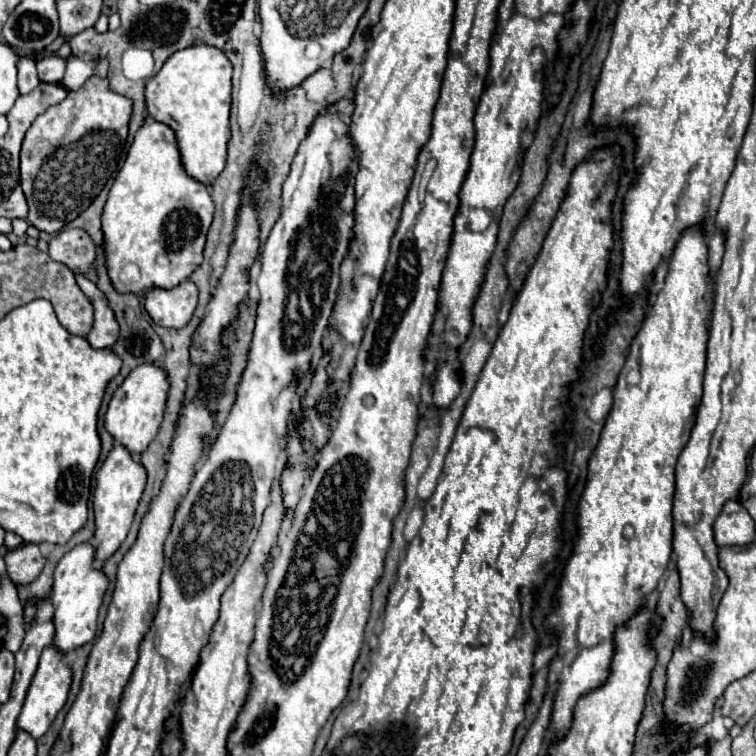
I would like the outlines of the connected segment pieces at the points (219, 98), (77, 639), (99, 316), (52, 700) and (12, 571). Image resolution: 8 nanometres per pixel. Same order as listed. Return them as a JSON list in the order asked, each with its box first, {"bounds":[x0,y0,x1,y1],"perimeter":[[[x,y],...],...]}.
[{"bounds":[145,44,233,184],"perimeter":[[[195,44],[169,56],[145,86],[149,116],[175,130],[185,172],[203,184],[211,184],[227,162],[227,144],[231,140],[231,74],[233,66],[219,48]]]},{"bounds":[51,544,109,652],"perimeter":[[[79,544],[71,552],[67,552],[57,568],[55,568],[55,582],[53,582],[53,598],[51,604],[55,608],[53,622],[55,622],[55,646],[61,652],[73,650],[91,642],[97,634],[97,614],[107,592],[109,580],[103,570],[93,568],[95,548],[91,544]]]},{"bounds":[77,274,119,348],"perimeter":[[[77,274],[77,284],[85,292],[85,296],[91,300],[93,310],[95,310],[95,322],[93,322],[91,332],[87,334],[89,344],[93,348],[111,348],[111,344],[119,338],[119,324],[109,306],[109,300],[91,280],[87,280],[81,274]]]},{"bounds":[17,646,73,738],"perimeter":[[[47,646],[41,654],[41,660],[39,660],[39,668],[33,676],[33,682],[27,690],[27,698],[25,698],[25,704],[23,704],[23,710],[17,718],[17,726],[27,730],[33,738],[41,738],[51,722],[55,720],[55,716],[59,714],[59,710],[65,706],[67,702],[67,696],[69,696],[69,688],[71,688],[71,680],[73,680],[73,672],[71,668],[63,662],[63,654],[59,654],[59,650],[55,650],[55,646]]]},{"bounds":[5,544,45,584],"perimeter":[[[21,544],[15,550],[7,550],[5,564],[9,578],[15,584],[33,582],[45,566],[45,556],[39,552],[39,544]]]}]

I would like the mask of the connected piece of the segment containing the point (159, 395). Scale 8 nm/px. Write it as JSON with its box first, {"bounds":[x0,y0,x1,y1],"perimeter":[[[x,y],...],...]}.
{"bounds":[105,364,167,454],"perimeter":[[[143,364],[131,370],[125,382],[115,390],[105,414],[105,428],[115,438],[115,442],[121,442],[131,454],[145,452],[163,422],[167,390],[167,374],[163,374],[163,368],[159,368],[157,364]]]}

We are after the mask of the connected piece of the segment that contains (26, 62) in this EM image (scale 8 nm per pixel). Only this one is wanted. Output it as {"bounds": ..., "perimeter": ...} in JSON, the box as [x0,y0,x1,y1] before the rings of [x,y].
{"bounds":[19,56,39,94],"perimeter":[[[23,56],[19,60],[19,92],[29,94],[37,84],[39,84],[39,78],[35,70],[35,60],[31,56]]]}

